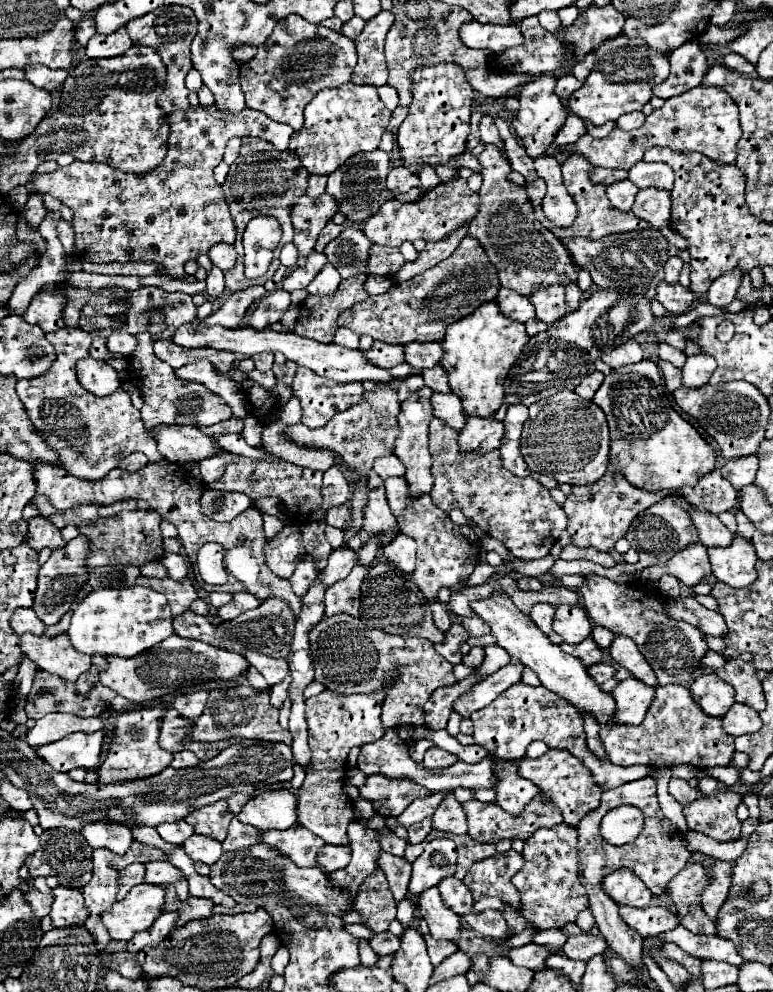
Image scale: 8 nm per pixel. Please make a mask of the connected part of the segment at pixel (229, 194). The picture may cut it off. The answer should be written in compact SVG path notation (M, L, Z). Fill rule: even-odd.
M254 137L242 139L240 155L230 165L230 173L228 173L228 177L222 185L224 195L228 199L228 205L230 205L230 211L232 211L236 231L238 231L238 237L236 237L236 243L234 243L236 251L238 251L238 263L230 271L226 271L226 287L230 291L240 291L240 289L246 289L250 285L264 285L276 273L276 269L280 265L279 252L282 246L290 243L292 237L294 237L294 229L292 229L292 223L290 223L290 201L294 201L298 195L306 193L308 177L310 177L310 173L306 171L306 167L302 167L298 155L294 155L292 151L278 151L276 147L272 147L272 143L268 143L264 139L254 139ZM256 215L276 217L284 235L282 235L278 248L274 251L275 258L266 275L262 275L258 279L246 279L244 265L242 265L242 257L244 257L242 255L242 233L244 233L248 221L254 219Z

